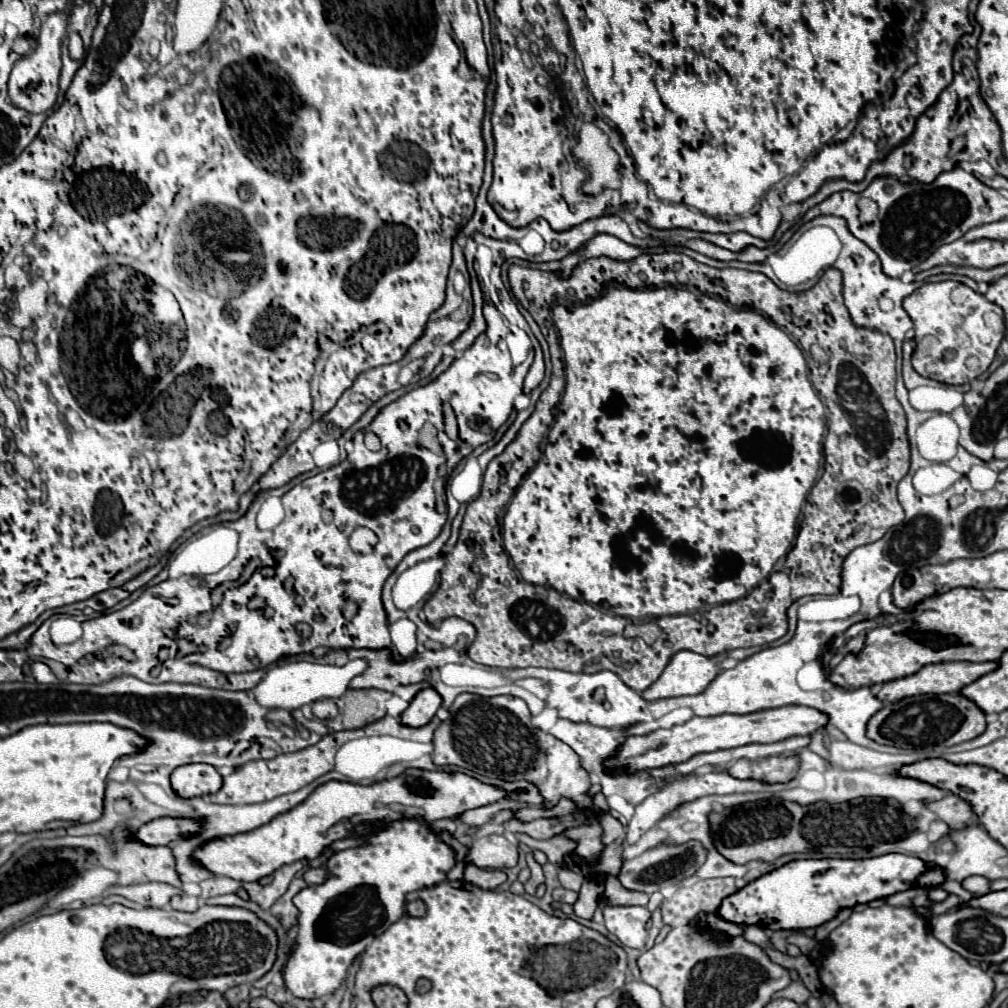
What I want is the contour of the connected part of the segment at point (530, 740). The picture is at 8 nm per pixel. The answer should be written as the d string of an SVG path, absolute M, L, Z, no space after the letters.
M461 693L451 709L451 719L441 723L433 737L433 763L435 765L459 765L483 775L499 775L507 781L527 779L535 783L545 801L545 807L557 803L561 797L577 801L581 809L591 807L591 797L587 797L589 775L579 767L579 757L575 751L531 723L529 709L525 701L517 697L479 697L471 693Z

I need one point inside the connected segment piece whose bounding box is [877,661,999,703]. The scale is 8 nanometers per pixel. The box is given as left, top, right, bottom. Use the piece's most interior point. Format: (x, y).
(938, 678)

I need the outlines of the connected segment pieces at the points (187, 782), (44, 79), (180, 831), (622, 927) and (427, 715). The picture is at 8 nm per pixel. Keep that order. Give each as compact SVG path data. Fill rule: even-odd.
M191 763L185 767L177 767L171 773L171 787L183 799L203 797L217 793L221 789L221 775L215 767L205 763Z
M47 15L47 19L41 25L41 33L37 39L37 47L31 55L21 57L11 75L9 75L9 97L13 105L29 111L29 113L45 113L49 111L59 95L59 75L61 75L61 39L65 35L67 23L65 15Z
M155 819L149 821L145 825L141 825L135 833L133 839L143 843L143 845L151 845L151 847L159 847L159 845L169 845L175 839L183 839L183 837L191 837L199 833L199 823L193 819Z
M603 905L605 927L613 933L625 947L643 949L645 947L645 923L651 913L645 907L609 907Z
M423 689L415 695L409 707L401 715L401 723L407 727L423 727L441 707L441 695L435 689Z

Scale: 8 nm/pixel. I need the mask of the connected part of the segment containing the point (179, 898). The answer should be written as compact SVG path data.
M175 895L171 899L171 907L177 911L195 911L199 907L197 897L189 897L189 895Z

